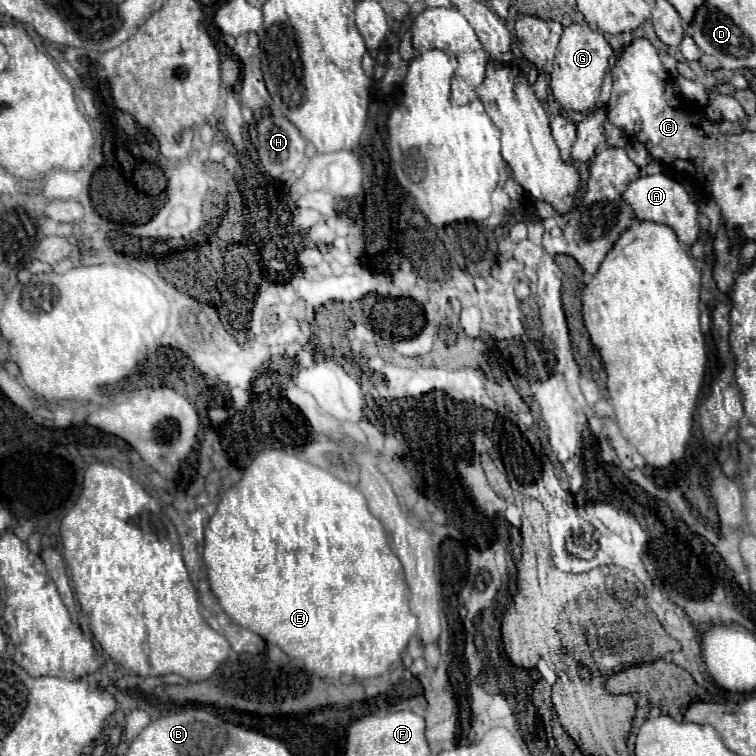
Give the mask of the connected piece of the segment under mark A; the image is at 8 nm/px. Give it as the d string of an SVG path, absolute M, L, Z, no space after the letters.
M655 174L655 176L641 176L639 180L631 182L627 192L623 194L627 204L631 204L631 208L635 210L637 220L651 220L657 224L665 224L669 228L675 230L677 238L681 244L691 246L697 242L701 228L699 228L699 210L695 200L689 196L689 192L685 190L685 186L665 174Z

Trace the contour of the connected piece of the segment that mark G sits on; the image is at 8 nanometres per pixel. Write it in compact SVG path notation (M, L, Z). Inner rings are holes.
M571 24L563 28L557 52L555 52L555 68L551 72L551 90L555 100L565 108L565 110L575 110L575 112L587 112L595 106L599 98L599 90L605 78L605 72L609 70L609 56L613 54L611 46L607 40L591 30L589 26L581 24Z

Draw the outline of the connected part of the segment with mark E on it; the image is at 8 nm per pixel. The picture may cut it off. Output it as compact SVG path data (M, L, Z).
M263 450L259 452L253 462L247 466L243 478L239 484L229 488L213 518L209 520L204 532L204 552L203 560L207 568L207 578L213 594L217 596L219 604L223 606L225 614L239 626L259 632L259 636L269 642L279 646L287 656L297 658L305 664L307 672L317 672L321 678L341 678L341 676L351 676L351 678L375 678L381 676L383 672L391 670L397 662L401 662L401 652L407 648L409 638L417 632L417 618L409 610L409 590L405 590L405 574L399 558L391 552L389 542L387 542L387 532L383 524L367 510L367 500L365 496L351 484L341 482L327 470L309 464L293 454L287 454L285 450Z

